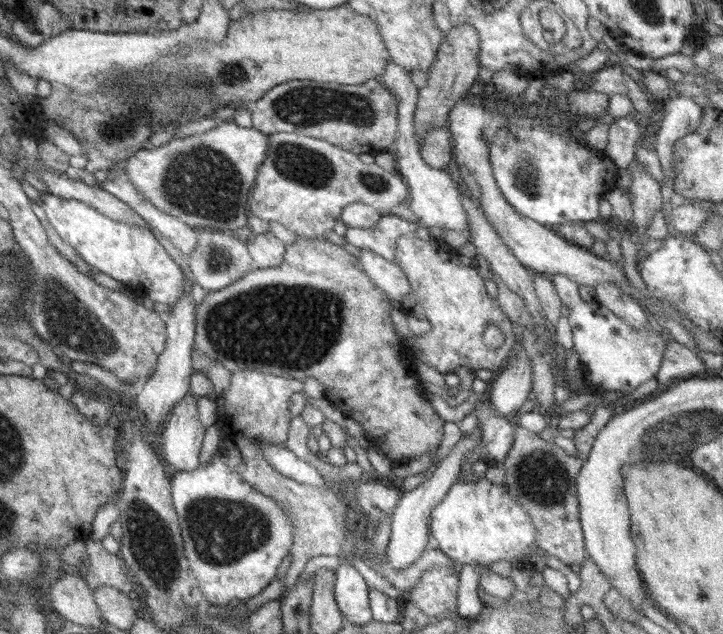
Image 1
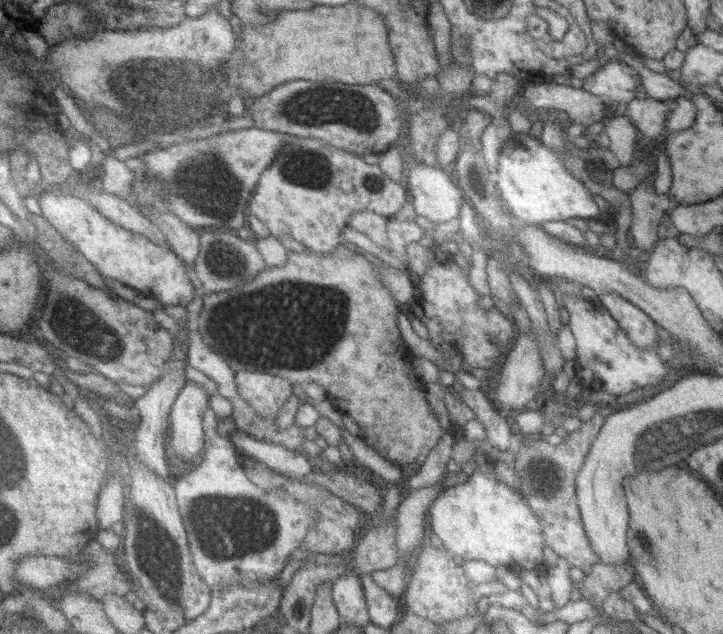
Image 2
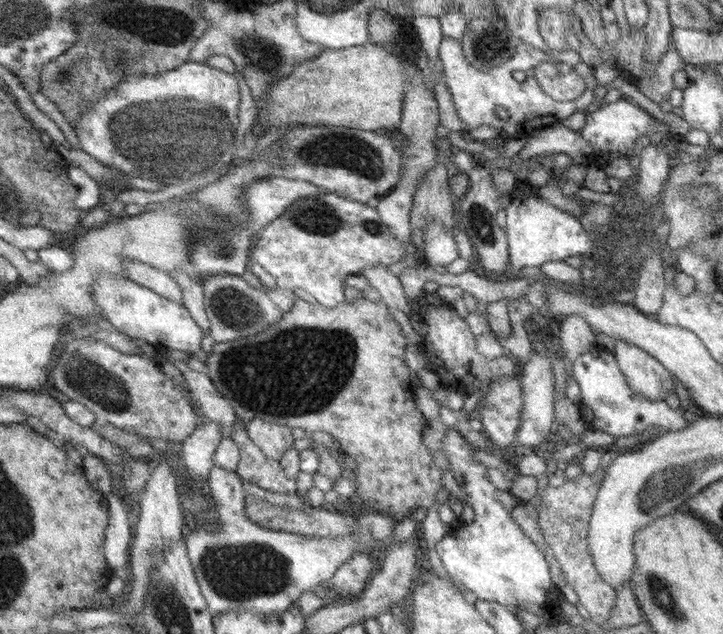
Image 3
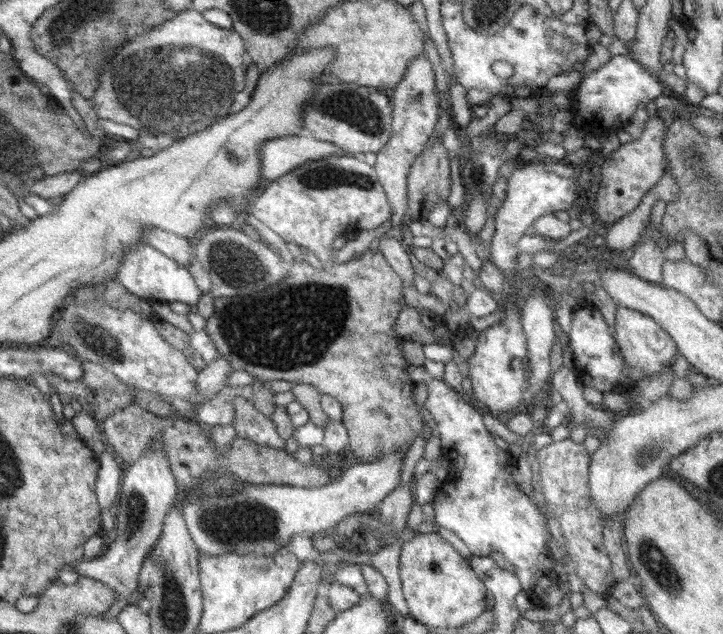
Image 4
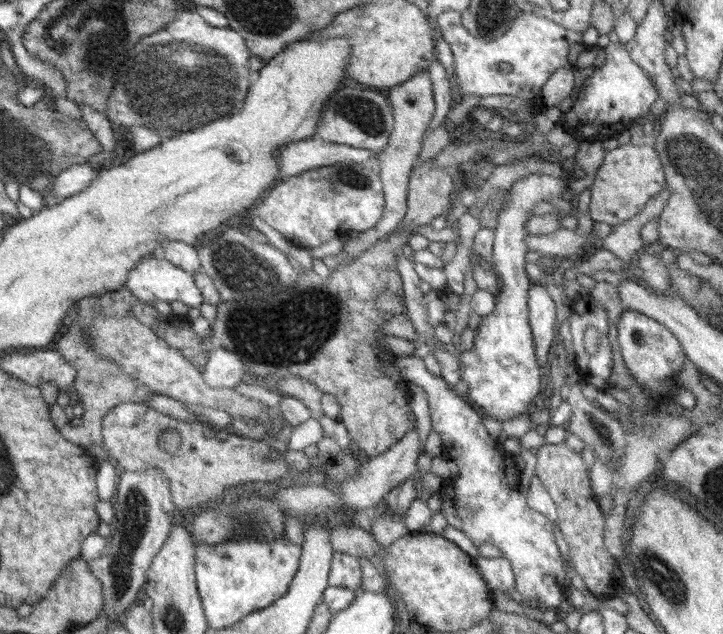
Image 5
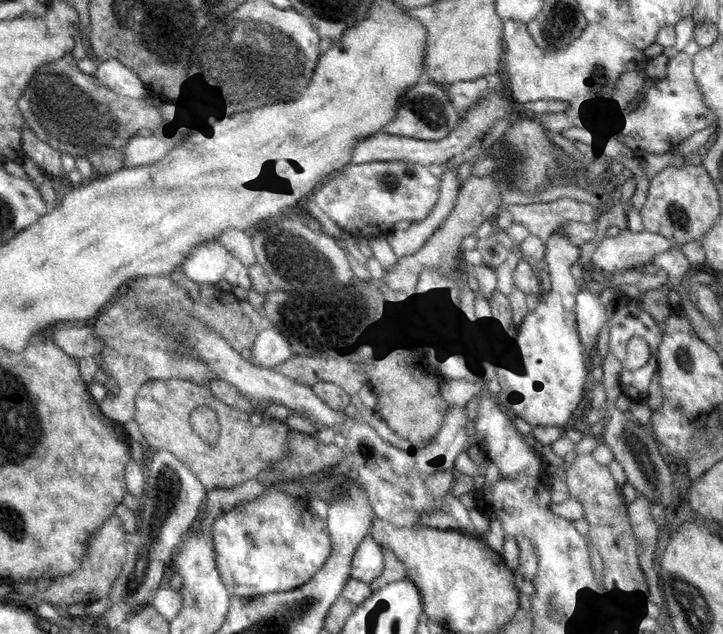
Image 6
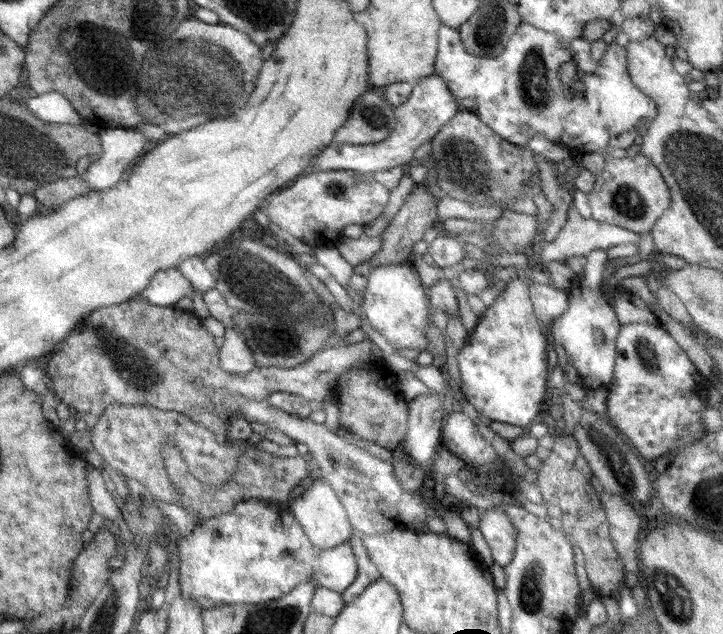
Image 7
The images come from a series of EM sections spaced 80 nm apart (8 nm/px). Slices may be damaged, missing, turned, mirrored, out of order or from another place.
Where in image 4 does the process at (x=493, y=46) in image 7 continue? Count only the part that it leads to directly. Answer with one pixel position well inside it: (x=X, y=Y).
(x=488, y=7)

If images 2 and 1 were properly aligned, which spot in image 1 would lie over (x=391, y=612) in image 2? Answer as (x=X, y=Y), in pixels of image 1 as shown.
(x=391, y=612)

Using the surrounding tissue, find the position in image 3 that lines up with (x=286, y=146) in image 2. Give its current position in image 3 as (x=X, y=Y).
(x=289, y=192)

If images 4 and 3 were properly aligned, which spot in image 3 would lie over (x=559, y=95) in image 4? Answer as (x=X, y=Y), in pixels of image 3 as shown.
(x=561, y=137)

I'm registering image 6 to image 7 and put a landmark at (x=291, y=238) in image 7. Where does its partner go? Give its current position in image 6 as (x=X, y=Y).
(x=342, y=226)

